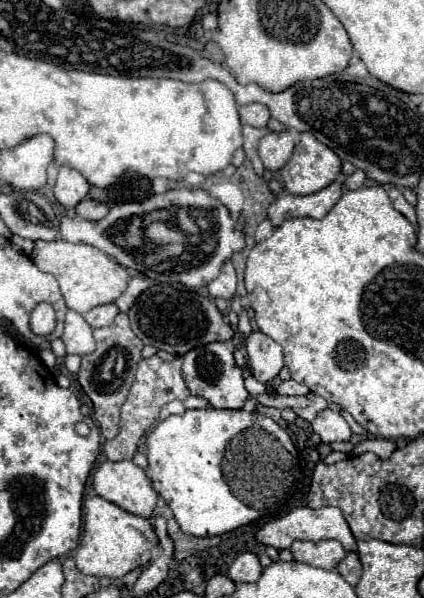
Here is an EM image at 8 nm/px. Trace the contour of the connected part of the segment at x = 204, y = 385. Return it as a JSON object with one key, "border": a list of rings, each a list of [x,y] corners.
{"border":[[[207,343],[203,347],[191,349],[183,355],[183,379],[191,391],[191,395],[203,397],[217,409],[241,409],[249,399],[249,393],[243,385],[241,369],[233,359],[231,343]]]}

